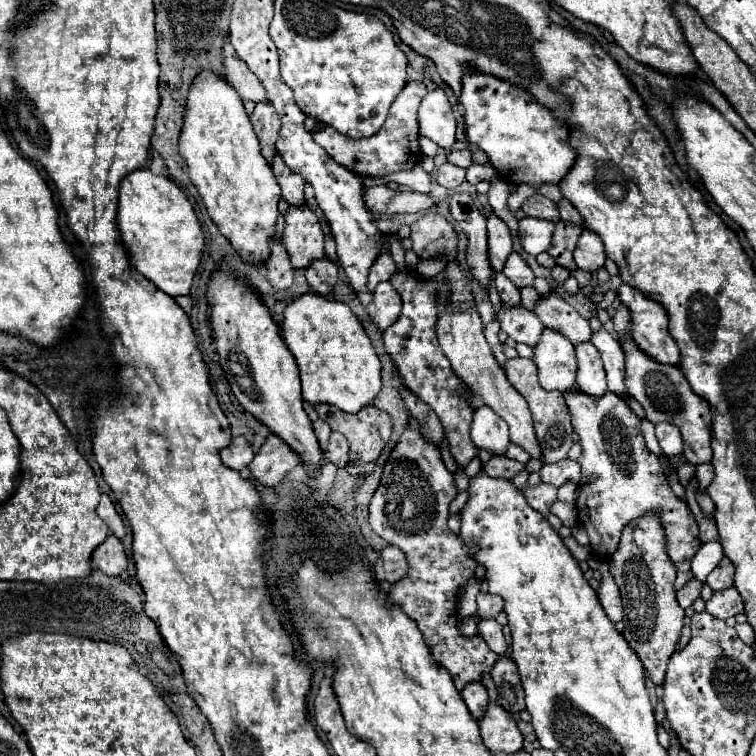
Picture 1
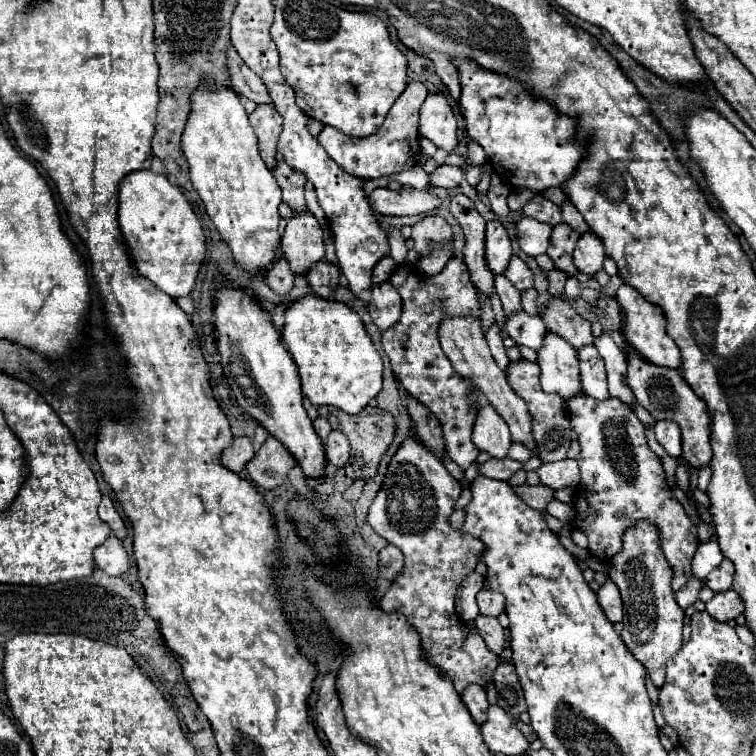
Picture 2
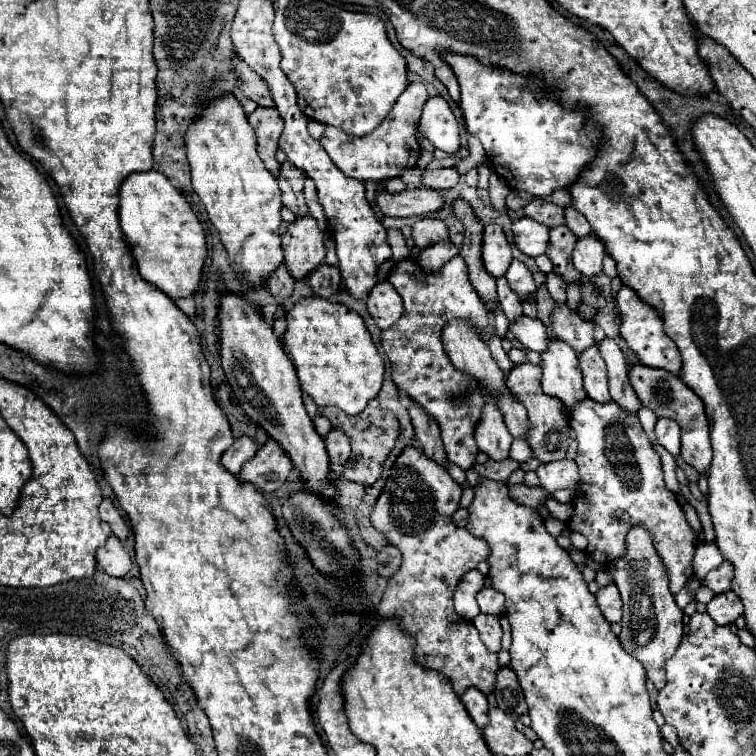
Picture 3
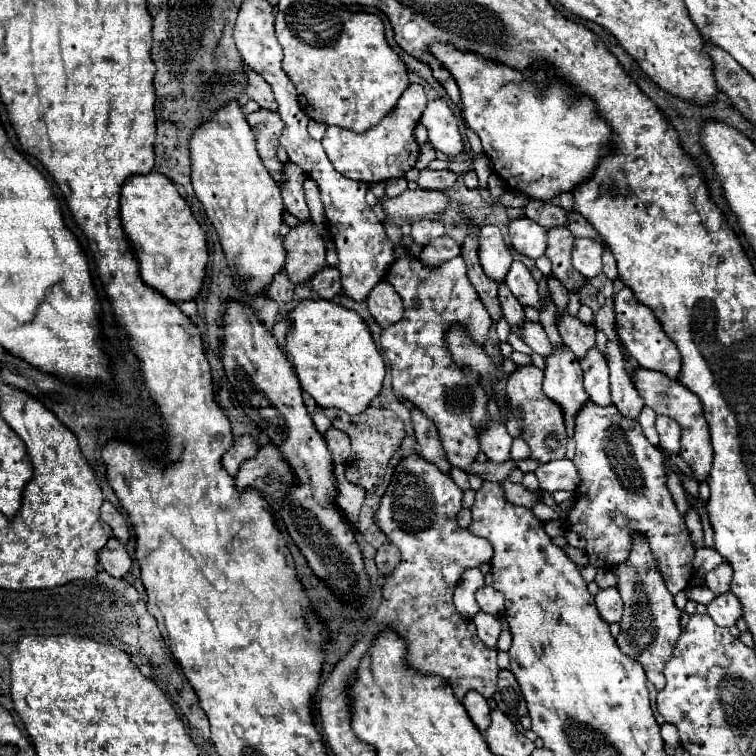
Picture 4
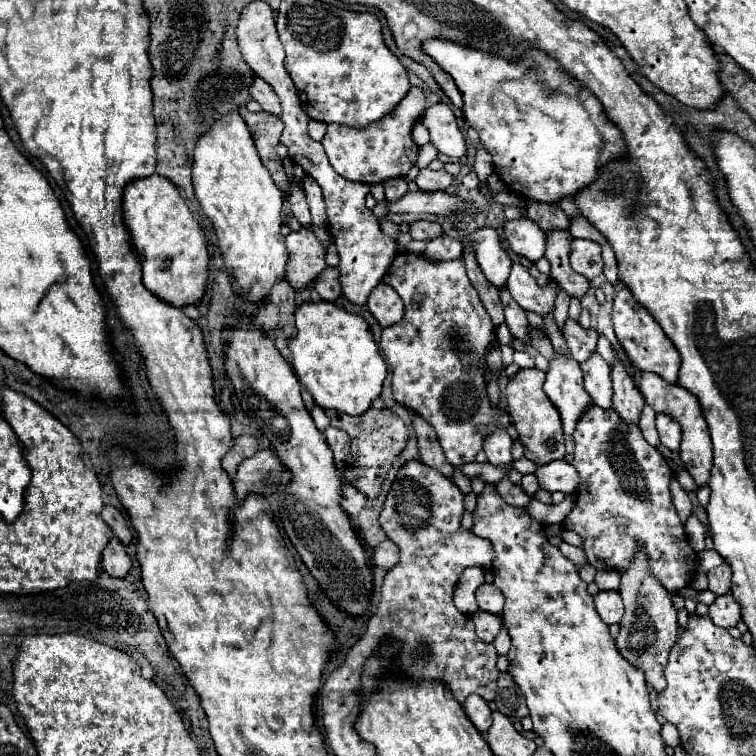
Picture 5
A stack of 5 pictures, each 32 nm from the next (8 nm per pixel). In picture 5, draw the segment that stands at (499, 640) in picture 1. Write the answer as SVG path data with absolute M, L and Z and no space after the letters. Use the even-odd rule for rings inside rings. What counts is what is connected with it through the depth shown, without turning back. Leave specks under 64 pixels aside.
M478 608L478 610L472 614L472 620L474 620L474 624L476 624L476 634L478 634L478 638L484 640L484 642L494 642L494 636L496 636L496 634L500 632L500 628L502 628L500 616L490 614L490 612L484 612L484 610Z

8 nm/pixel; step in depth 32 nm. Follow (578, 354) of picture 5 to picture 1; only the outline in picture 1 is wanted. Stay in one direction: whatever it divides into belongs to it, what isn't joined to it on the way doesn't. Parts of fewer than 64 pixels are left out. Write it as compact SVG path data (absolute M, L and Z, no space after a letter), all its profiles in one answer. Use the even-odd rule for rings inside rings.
M550 294L548 298L540 298L536 302L534 314L542 320L546 328L556 328L556 332L564 332L572 344L590 342L592 330L586 318L582 318L568 302L564 302L560 296Z

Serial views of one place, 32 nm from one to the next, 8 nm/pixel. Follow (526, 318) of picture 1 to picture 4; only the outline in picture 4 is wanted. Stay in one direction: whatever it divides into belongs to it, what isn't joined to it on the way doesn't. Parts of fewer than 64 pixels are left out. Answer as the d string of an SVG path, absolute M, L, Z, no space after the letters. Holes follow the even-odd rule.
M526 322L520 328L520 338L540 356L548 356L548 352L552 352L552 344L542 328L542 324L534 324L534 322Z

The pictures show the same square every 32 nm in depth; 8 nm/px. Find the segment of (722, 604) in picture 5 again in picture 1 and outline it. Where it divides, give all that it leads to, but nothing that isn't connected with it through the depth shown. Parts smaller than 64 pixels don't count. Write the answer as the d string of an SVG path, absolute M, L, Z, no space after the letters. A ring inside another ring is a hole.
M726 588L726 590L714 592L714 596L706 602L706 610L708 610L708 614L712 614L720 620L728 620L728 618L740 614L744 610L744 606L742 606L742 598L736 592L736 588Z

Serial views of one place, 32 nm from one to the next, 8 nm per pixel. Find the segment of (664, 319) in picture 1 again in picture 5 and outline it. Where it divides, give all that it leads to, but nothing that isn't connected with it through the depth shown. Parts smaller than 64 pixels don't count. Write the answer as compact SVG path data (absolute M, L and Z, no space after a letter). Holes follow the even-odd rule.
M622 288L614 298L612 326L614 326L614 334L620 342L620 346L624 348L630 362L640 372L652 372L652 374L658 374L660 378L664 378L668 384L676 384L678 370L680 370L680 354L674 348L674 344L666 338L660 324L656 324L656 320L648 314L648 310L644 306L636 304L636 300L632 300L632 292L628 288Z

